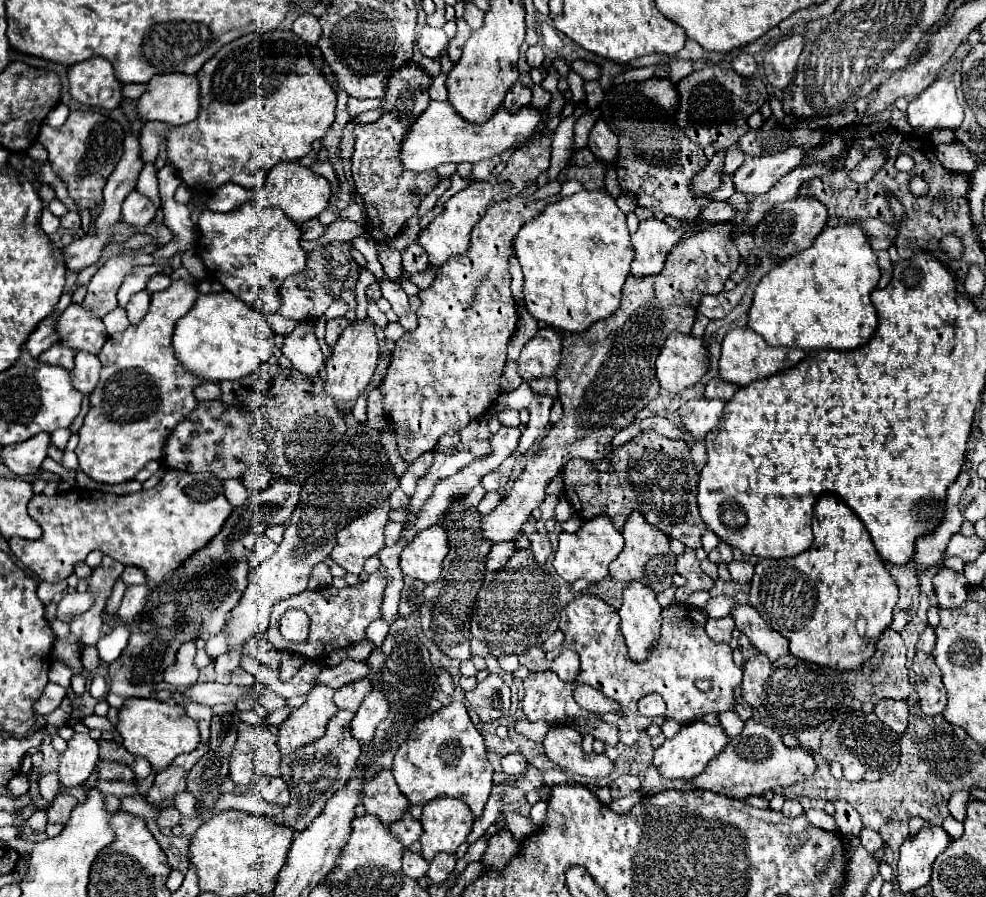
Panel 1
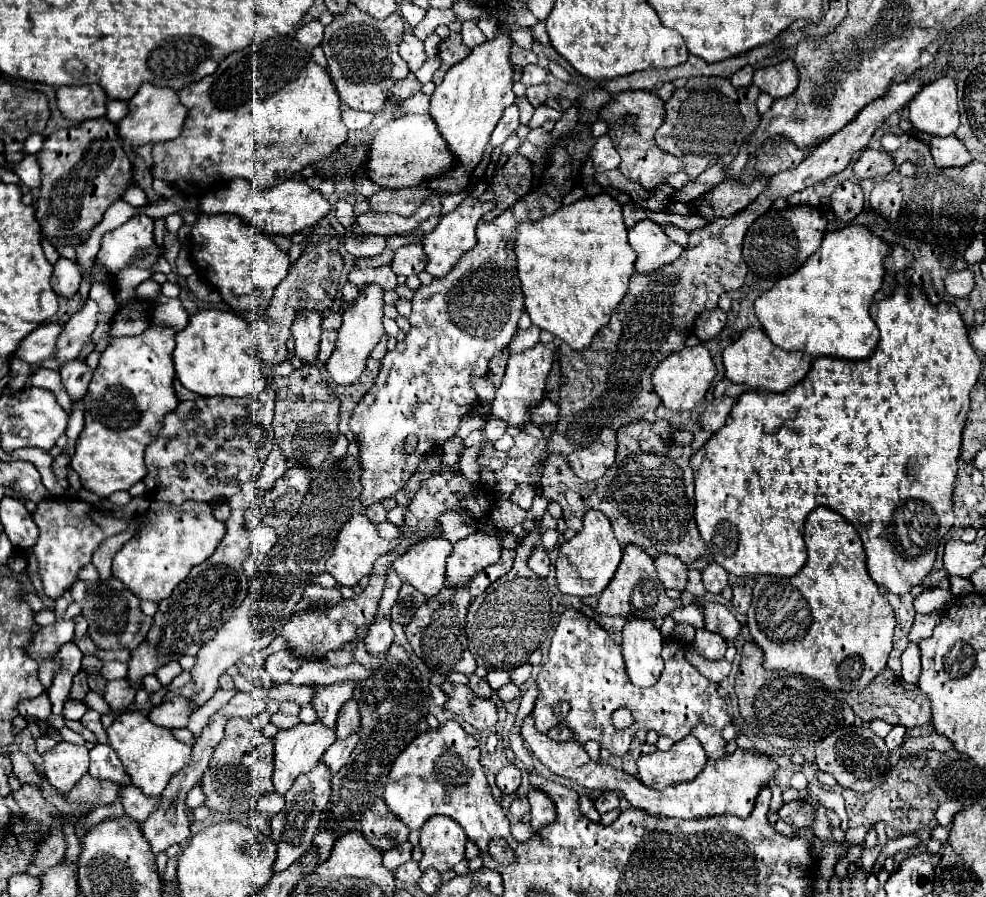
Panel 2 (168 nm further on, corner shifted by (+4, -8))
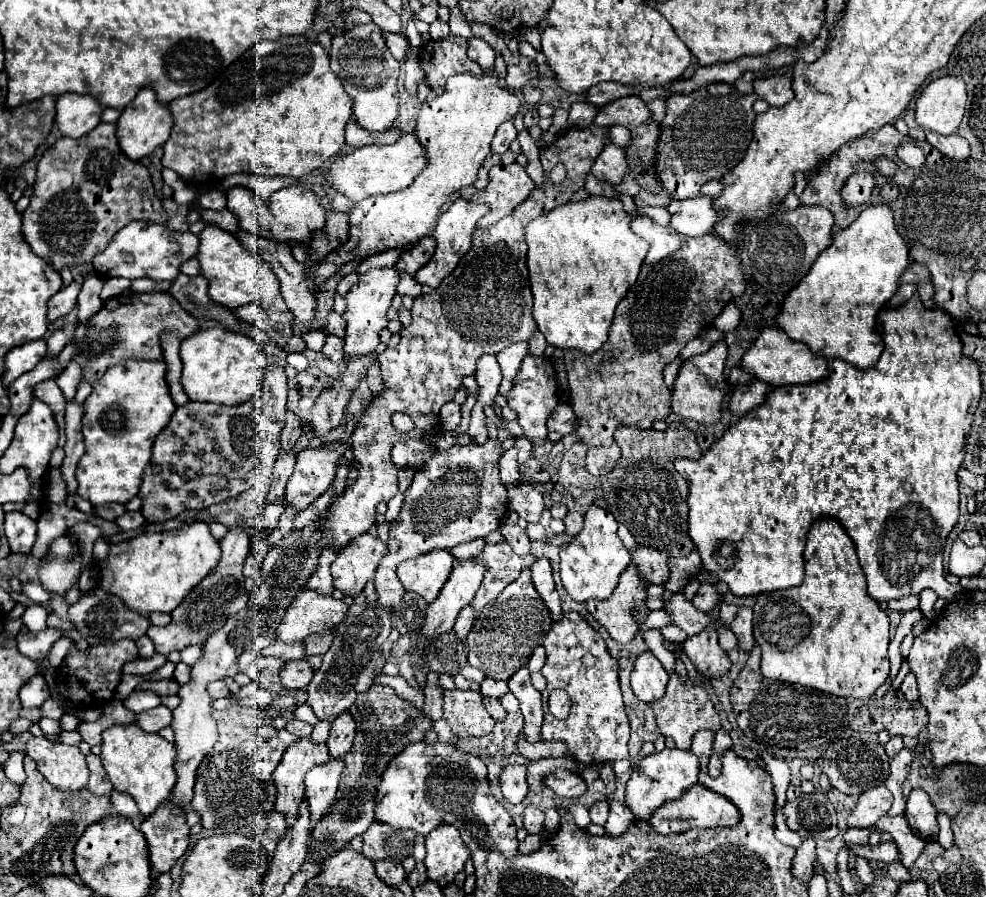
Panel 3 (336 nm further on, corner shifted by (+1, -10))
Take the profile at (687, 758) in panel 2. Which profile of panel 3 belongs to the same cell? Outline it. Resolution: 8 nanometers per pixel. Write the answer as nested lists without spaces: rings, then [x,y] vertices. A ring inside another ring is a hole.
[[[664,748],[662,752],[656,752],[652,756],[642,758],[640,764],[634,768],[634,772],[626,784],[626,804],[638,820],[648,820],[652,810],[656,810],[658,806],[662,806],[668,800],[680,798],[680,794],[686,788],[696,784],[698,774],[700,774],[700,762],[692,750]]]

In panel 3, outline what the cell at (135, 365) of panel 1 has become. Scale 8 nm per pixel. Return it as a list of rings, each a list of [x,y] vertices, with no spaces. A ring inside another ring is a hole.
[[[128,358],[126,362],[120,362],[116,366],[110,366],[106,374],[96,380],[92,394],[86,398],[84,408],[84,444],[86,452],[78,462],[76,468],[76,480],[78,480],[78,494],[88,500],[92,506],[110,504],[110,502],[122,502],[126,504],[130,498],[134,498],[140,490],[144,470],[152,456],[152,444],[154,438],[166,424],[170,422],[170,416],[176,410],[176,404],[170,396],[170,388],[166,384],[166,362],[164,360],[134,360]]]

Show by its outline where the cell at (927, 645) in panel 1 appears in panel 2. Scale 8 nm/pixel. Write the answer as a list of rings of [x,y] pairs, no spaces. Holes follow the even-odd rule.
[[[911,642],[907,646],[907,650],[903,652],[901,660],[903,660],[903,670],[901,670],[903,680],[907,680],[907,684],[917,684],[917,678],[919,678],[919,648],[917,648],[917,644]]]

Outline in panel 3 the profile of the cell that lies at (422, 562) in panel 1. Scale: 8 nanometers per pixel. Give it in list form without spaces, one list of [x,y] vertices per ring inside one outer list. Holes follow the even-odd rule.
[[[432,550],[422,558],[398,564],[398,578],[406,590],[418,592],[426,602],[432,602],[446,584],[454,558],[448,550]]]

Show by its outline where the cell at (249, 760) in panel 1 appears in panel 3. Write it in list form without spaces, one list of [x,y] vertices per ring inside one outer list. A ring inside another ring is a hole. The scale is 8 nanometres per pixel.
[[[226,708],[214,710],[212,716],[218,724],[218,742],[198,766],[192,796],[192,806],[202,816],[206,836],[236,832],[274,808],[276,786],[272,772],[286,750],[286,744],[276,736],[272,718],[260,708]]]

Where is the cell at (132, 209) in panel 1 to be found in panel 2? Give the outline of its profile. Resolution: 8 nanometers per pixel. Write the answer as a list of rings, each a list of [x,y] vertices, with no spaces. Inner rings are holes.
[[[137,214],[101,238],[97,260],[115,274],[129,266],[149,270],[159,256],[163,256],[163,248],[155,246],[153,220],[145,214]]]

